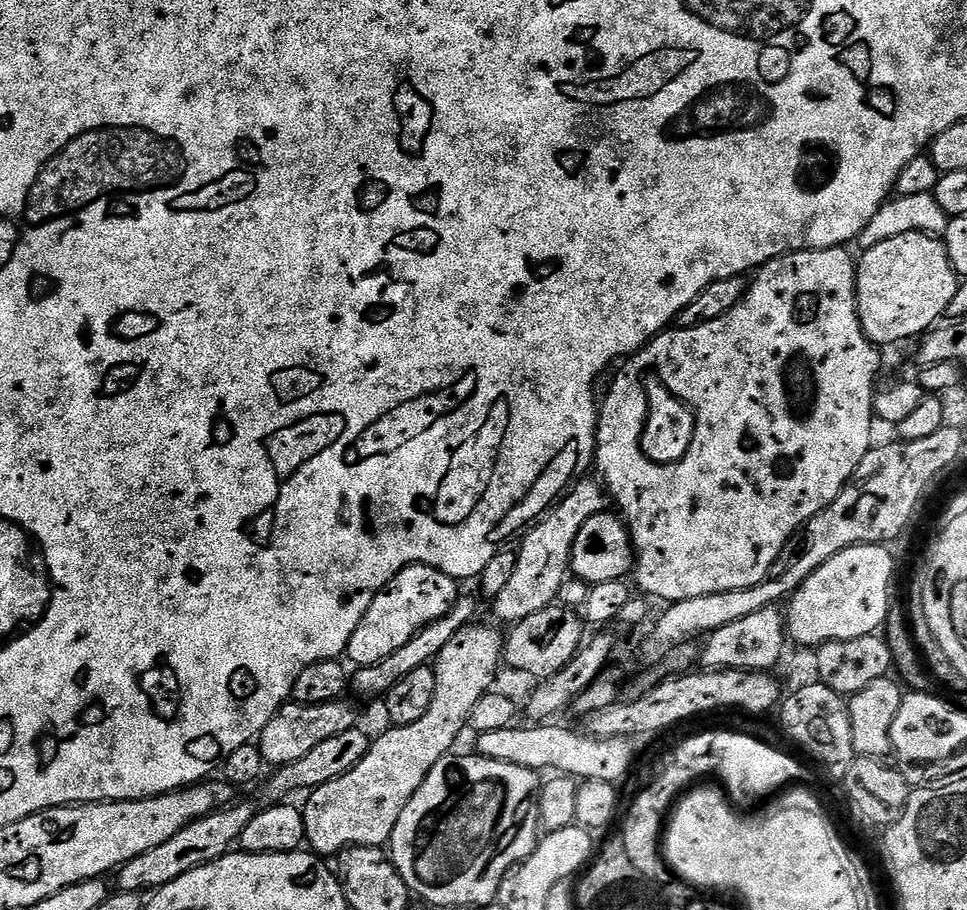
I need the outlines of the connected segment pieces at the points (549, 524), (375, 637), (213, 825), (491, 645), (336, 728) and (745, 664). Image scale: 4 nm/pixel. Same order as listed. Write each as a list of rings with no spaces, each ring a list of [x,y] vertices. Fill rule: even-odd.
[[[582,478],[564,494],[547,515],[535,521],[523,533],[524,541],[516,552],[514,575],[502,590],[502,594],[496,596],[490,604],[493,614],[501,620],[499,621],[501,625],[521,624],[526,618],[530,618],[530,614],[538,614],[557,603],[562,586],[570,578],[572,551],[578,532],[582,530],[582,526],[586,526],[589,518],[594,518],[594,514],[599,512],[607,511],[609,506],[610,497],[607,489],[597,479]]]
[[[412,564],[408,568],[403,568],[389,582],[387,588],[374,598],[370,610],[366,612],[362,622],[358,624],[358,630],[354,632],[354,638],[348,643],[347,659],[352,659],[353,665],[362,668],[368,668],[372,664],[381,664],[383,660],[390,658],[390,654],[402,650],[424,628],[450,614],[458,599],[456,588],[458,588],[457,581],[453,580],[451,576],[442,574],[437,568],[431,568],[425,564]]]
[[[244,800],[241,804],[236,802],[229,807],[220,809],[219,812],[212,812],[206,818],[188,826],[186,830],[180,830],[174,838],[170,838],[170,842],[162,842],[162,846],[154,846],[154,850],[146,850],[146,854],[138,854],[138,858],[122,865],[114,876],[117,884],[115,887],[121,892],[144,894],[147,893],[147,888],[152,888],[151,890],[165,888],[170,882],[182,878],[182,874],[190,874],[190,870],[198,870],[210,862],[221,860],[223,856],[229,855],[237,847],[242,830],[246,830],[246,826],[250,826],[250,822],[255,818],[257,811],[258,804],[252,800]]]
[[[473,622],[458,630],[458,634],[442,646],[442,654],[434,661],[434,702],[430,702],[430,710],[426,710],[418,722],[401,728],[389,727],[389,732],[371,741],[368,752],[354,770],[342,774],[342,778],[334,782],[311,789],[309,796],[312,797],[302,808],[306,844],[311,851],[329,858],[346,848],[378,848],[391,841],[394,826],[398,826],[398,818],[402,810],[406,810],[406,802],[414,798],[418,786],[422,786],[436,763],[455,749],[452,747],[460,731],[469,727],[474,706],[492,691],[492,684],[505,663],[505,633],[500,633],[499,627],[487,628],[480,623]]]
[[[343,699],[325,704],[289,702],[281,706],[274,714],[274,718],[266,722],[258,737],[258,747],[265,765],[273,769],[284,768],[287,764],[306,758],[306,754],[310,754],[314,746],[319,746],[329,738],[338,738],[338,734],[346,734],[346,730],[357,727],[356,708],[348,703],[347,699]]]
[[[776,606],[738,618],[738,622],[730,622],[730,626],[722,626],[722,630],[711,633],[711,640],[708,653],[702,656],[703,667],[709,672],[768,672],[781,663],[790,648],[786,616]]]

